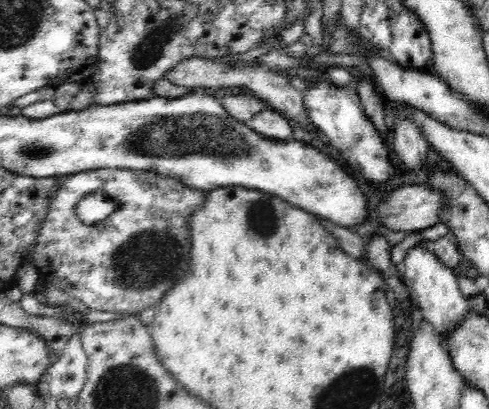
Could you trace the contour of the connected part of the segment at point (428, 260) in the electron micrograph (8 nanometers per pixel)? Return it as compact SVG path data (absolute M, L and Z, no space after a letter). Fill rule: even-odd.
M418 244L410 248L403 263L402 278L407 283L410 282L415 292L419 304L419 315L431 324L440 339L450 338L465 322L466 315L469 314L468 300L460 291L460 286L451 268L446 268L432 253L432 250L424 251Z

